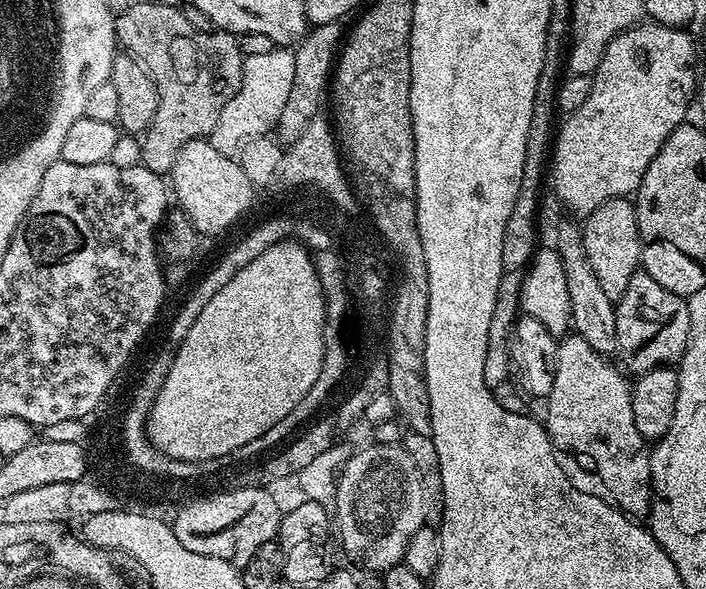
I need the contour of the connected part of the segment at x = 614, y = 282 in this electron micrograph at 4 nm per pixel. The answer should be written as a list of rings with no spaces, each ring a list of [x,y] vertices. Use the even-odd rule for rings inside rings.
[[[628,198],[602,202],[598,210],[583,217],[582,235],[586,262],[590,264],[590,270],[594,270],[606,298],[614,302],[619,300],[622,294],[626,294],[630,278],[634,278],[634,274],[640,268],[640,231],[635,203]]]

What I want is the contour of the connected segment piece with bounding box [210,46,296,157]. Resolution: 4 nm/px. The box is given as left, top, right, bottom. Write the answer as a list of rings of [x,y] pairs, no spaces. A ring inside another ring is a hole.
[[[273,46],[264,54],[243,57],[240,85],[222,106],[220,117],[210,133],[218,154],[235,157],[245,142],[256,136],[267,136],[279,125],[282,106],[286,106],[291,87],[294,86],[295,58],[295,53],[284,46]]]

